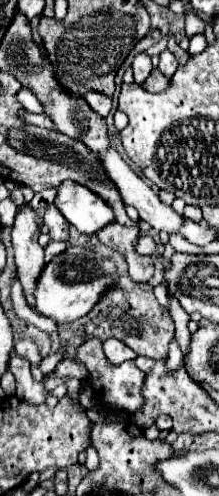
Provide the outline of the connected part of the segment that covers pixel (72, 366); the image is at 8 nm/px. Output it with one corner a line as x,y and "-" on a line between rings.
67,359
57,365
57,371
53,375
45,375
44,380
51,379
51,377
75,377
81,381
85,379
85,369
75,359

